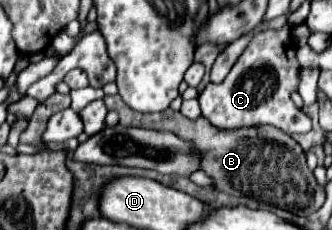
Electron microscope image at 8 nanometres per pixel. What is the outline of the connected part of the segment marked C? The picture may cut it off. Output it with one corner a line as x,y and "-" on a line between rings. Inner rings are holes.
290,24
280,30
258,32
248,48
242,52
230,74
220,82
208,82
200,92
202,114
218,128
240,128
256,124
272,124
288,134
304,132
304,112
296,110
292,92
300,86
300,64
296,60
296,46
-
266,74
266,76
262,76

